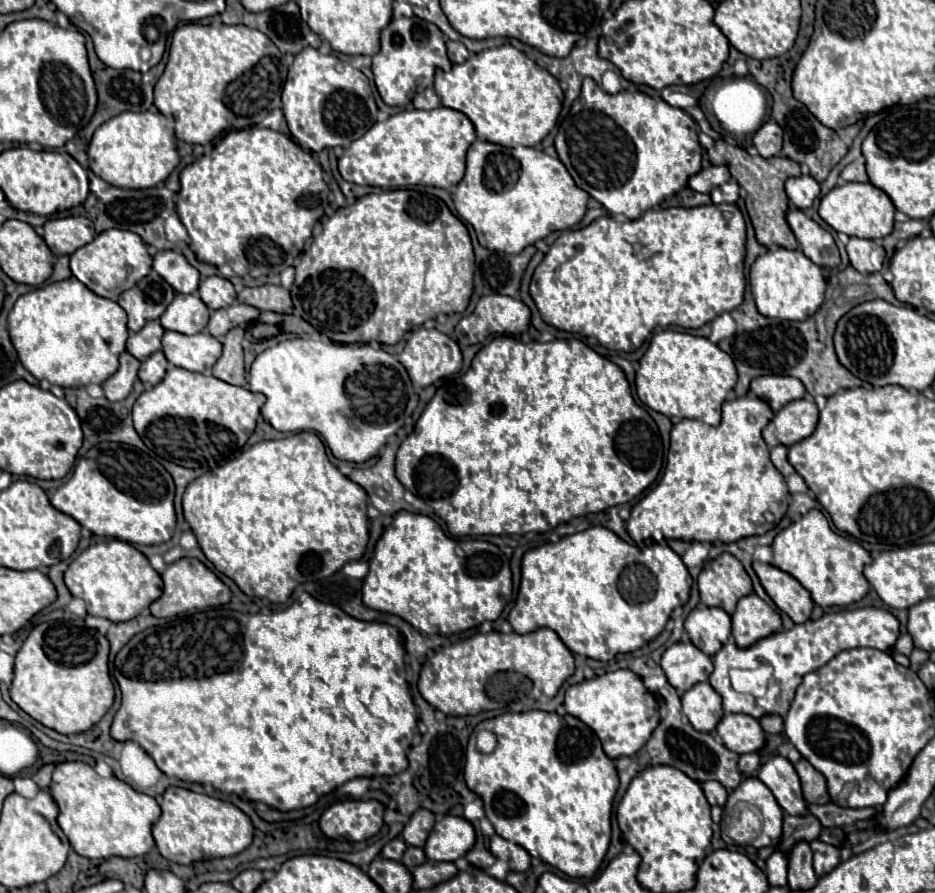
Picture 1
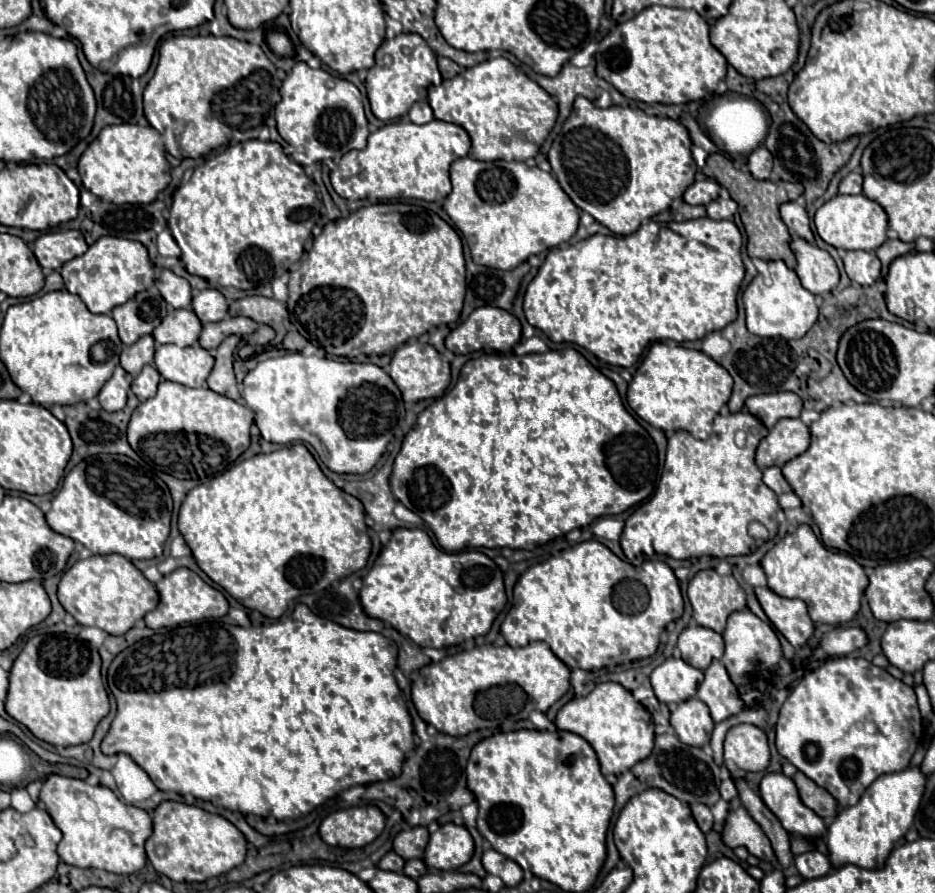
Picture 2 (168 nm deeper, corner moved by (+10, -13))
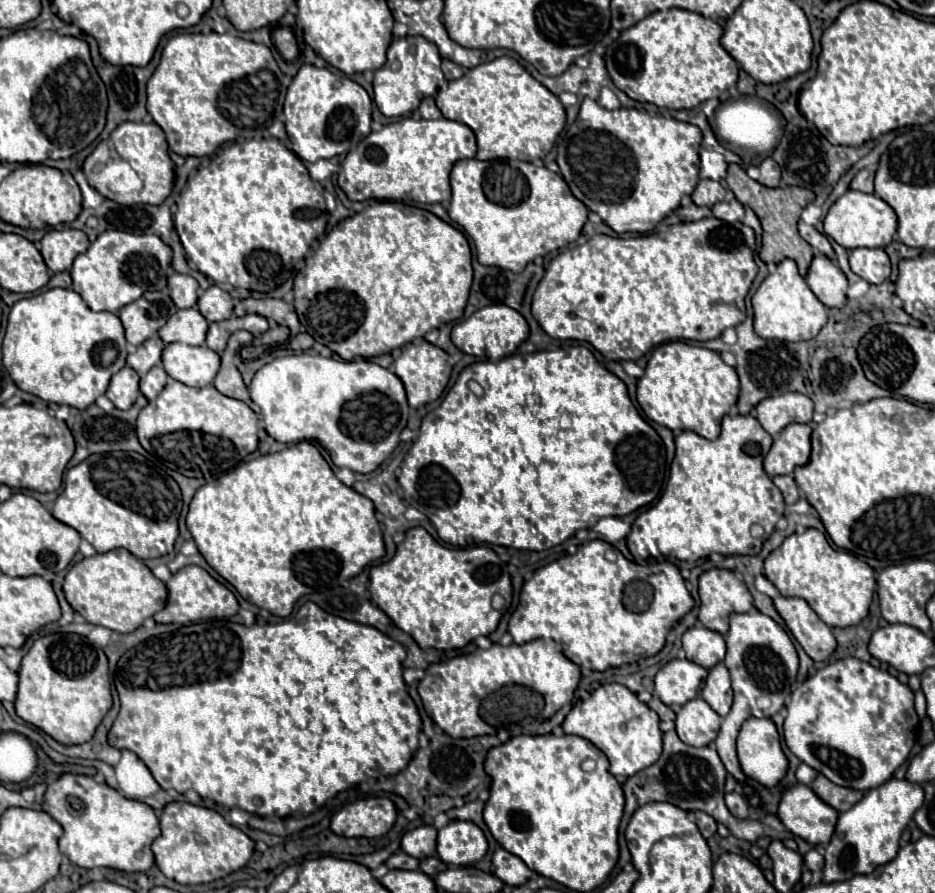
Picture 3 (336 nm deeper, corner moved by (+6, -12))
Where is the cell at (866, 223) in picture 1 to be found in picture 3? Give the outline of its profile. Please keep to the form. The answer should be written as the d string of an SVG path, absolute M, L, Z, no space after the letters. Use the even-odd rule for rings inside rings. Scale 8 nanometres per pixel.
M847 190L839 200L835 200L835 204L831 204L823 220L823 228L829 238L833 238L837 244L841 244L847 250L861 248L861 246L885 248L895 238L897 216L893 208L887 202L883 202L879 196L857 192L857 190Z

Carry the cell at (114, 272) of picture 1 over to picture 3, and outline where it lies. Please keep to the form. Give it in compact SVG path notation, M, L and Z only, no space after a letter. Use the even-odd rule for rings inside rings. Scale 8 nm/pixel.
M121 230L103 232L87 252L79 254L71 268L73 290L87 302L91 310L119 312L129 302L141 298L147 290L163 290L167 286L167 270L171 248L157 236L137 236Z

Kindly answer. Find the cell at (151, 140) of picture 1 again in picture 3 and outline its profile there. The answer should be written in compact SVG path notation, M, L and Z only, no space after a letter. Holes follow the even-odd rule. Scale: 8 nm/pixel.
M123 122L119 124L107 140L99 142L97 148L83 162L83 172L89 184L105 198L121 204L161 204L173 188L175 164L169 158L169 146L163 130L151 124Z

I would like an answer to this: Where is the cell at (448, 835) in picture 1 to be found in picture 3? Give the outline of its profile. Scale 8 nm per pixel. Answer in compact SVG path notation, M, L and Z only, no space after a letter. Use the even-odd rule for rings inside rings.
M453 820L439 830L437 856L445 864L469 866L481 860L487 852L487 840L479 826L473 822Z

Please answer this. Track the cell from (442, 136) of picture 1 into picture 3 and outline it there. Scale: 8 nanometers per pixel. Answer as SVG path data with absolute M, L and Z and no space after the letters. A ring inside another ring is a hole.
M413 117L403 118L399 122L383 126L379 132L371 132L363 138L353 152L345 156L338 175L338 185L347 194L349 200L413 200L421 204L431 202L447 202L451 200L449 172L457 160L475 158L477 144L475 134L469 126L461 122L453 122L447 118L439 120L413 120Z

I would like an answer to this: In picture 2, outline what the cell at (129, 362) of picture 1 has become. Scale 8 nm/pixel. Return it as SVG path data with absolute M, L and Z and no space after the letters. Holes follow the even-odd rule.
M117 365L113 371L113 377L103 385L103 389L99 391L99 403L105 411L121 411L127 403L127 391L131 387L133 377L121 367Z

